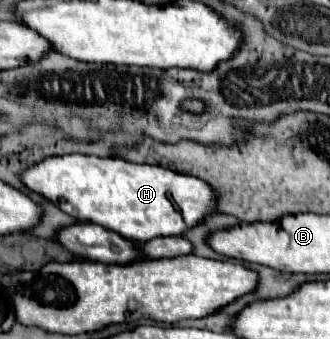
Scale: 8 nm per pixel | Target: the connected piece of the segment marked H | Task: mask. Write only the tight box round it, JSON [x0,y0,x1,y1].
[20,154,214,240]

